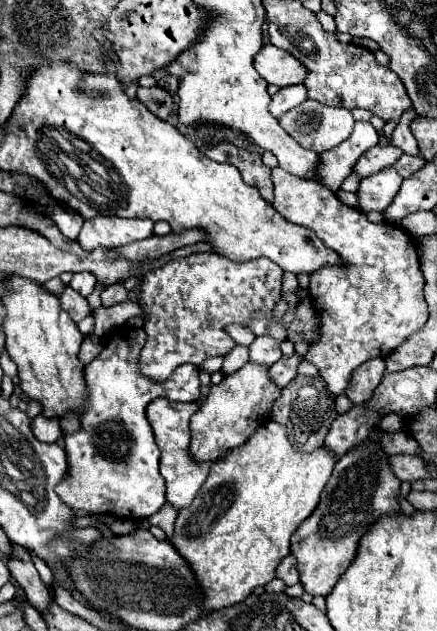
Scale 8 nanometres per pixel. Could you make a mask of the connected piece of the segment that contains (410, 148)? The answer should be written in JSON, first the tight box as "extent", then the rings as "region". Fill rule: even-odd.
{"extent":[391,110,421,156],"region":[[[413,110],[403,112],[403,116],[401,116],[401,120],[399,120],[399,124],[397,124],[391,140],[395,142],[395,146],[401,146],[405,154],[421,156],[421,152],[419,152],[419,148],[417,148],[417,140],[413,138],[413,134],[411,134],[411,130],[409,130],[409,124],[415,120],[415,116],[417,116],[417,114],[415,114]]]}

